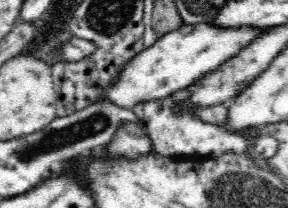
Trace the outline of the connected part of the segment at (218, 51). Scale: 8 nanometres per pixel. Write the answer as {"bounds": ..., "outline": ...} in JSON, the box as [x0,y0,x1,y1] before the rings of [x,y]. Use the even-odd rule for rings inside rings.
{"bounds":[101,23,272,109],"outline":[[[195,23],[184,25],[178,30],[166,33],[156,43],[124,64],[119,71],[118,79],[112,87],[104,89],[101,99],[109,99],[111,103],[124,109],[131,109],[136,103],[154,101],[172,96],[200,81],[205,73],[222,67],[226,61],[232,61],[236,55],[252,45],[252,40],[268,33],[272,28],[222,29],[212,23]]]}

